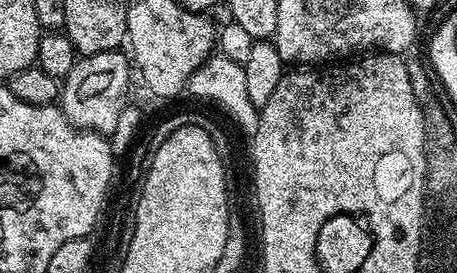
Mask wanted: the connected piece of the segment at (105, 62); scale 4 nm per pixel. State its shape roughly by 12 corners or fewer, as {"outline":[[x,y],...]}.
{"outline":[[124,51],[81,56],[59,107],[77,128],[110,134],[127,105]]}

